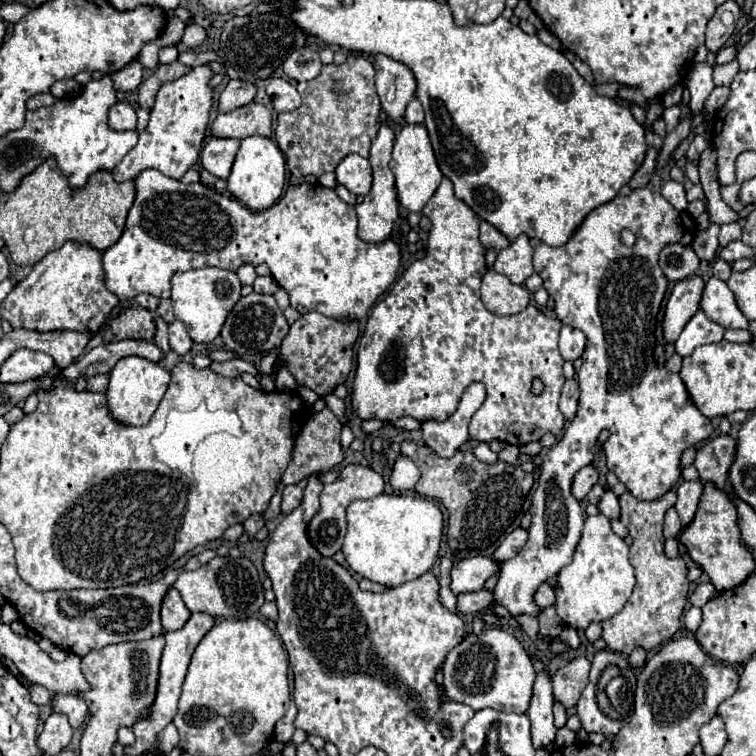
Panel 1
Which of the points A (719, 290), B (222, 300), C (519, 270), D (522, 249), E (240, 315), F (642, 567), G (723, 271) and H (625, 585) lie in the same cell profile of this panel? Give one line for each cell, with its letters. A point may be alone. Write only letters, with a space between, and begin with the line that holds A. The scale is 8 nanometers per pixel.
A
B
C D
E
F
G
H

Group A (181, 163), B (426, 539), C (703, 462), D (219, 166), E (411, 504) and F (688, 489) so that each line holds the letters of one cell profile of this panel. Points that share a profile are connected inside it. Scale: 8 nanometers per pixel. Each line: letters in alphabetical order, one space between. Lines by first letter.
A
B E
C
D
F

